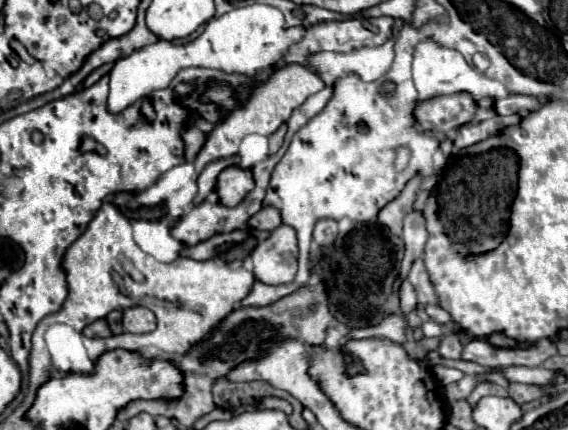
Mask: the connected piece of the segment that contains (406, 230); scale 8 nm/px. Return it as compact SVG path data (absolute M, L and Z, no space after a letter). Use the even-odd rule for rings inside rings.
M413 210L405 216L403 226L403 240L405 240L405 258L401 262L401 276L395 282L395 290L399 288L401 280L407 276L411 264L421 256L425 242L427 242L427 228L425 228L425 216L421 210Z

